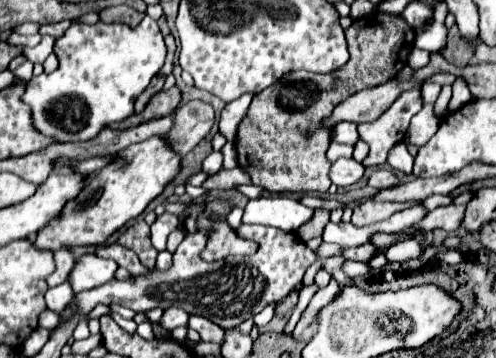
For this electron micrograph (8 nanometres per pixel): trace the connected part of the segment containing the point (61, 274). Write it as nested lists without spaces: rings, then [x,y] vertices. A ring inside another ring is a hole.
[[[62,248],[62,250],[54,252],[54,262],[56,262],[56,270],[46,278],[48,286],[58,286],[68,278],[70,270],[74,268],[74,256],[70,254],[70,250]]]

